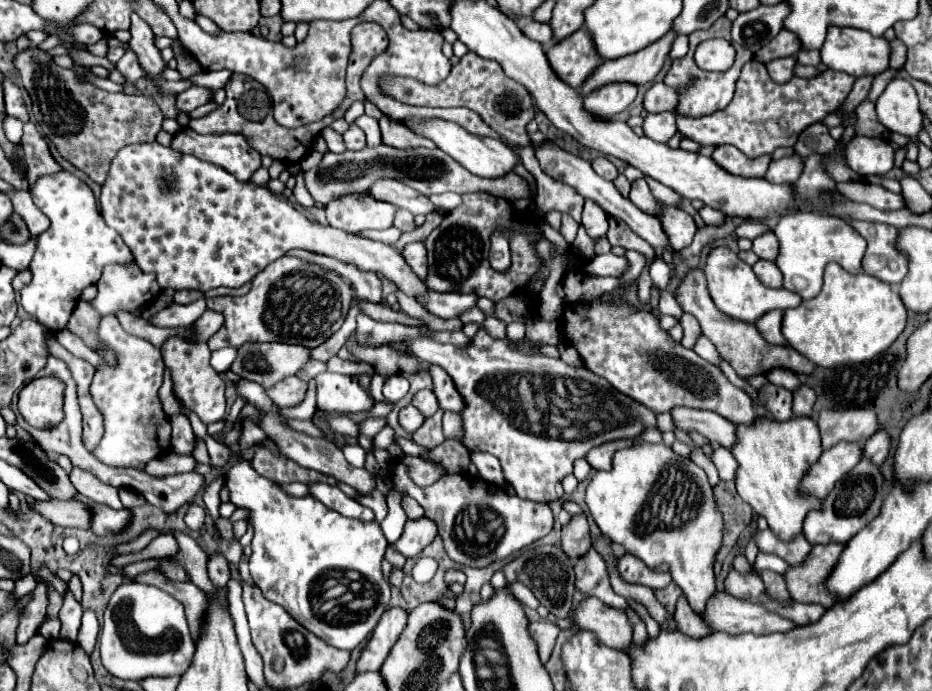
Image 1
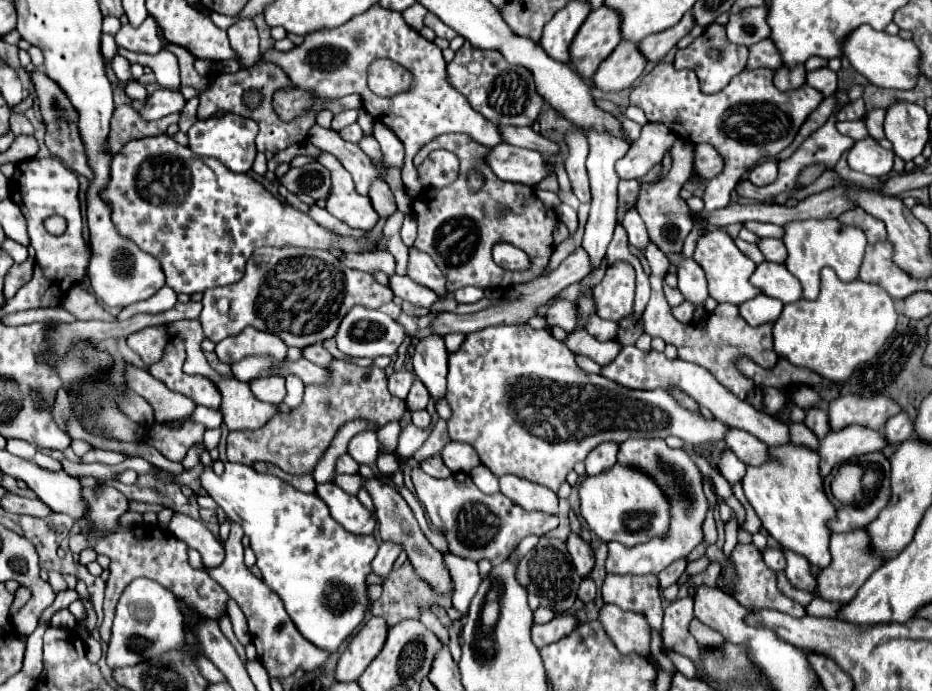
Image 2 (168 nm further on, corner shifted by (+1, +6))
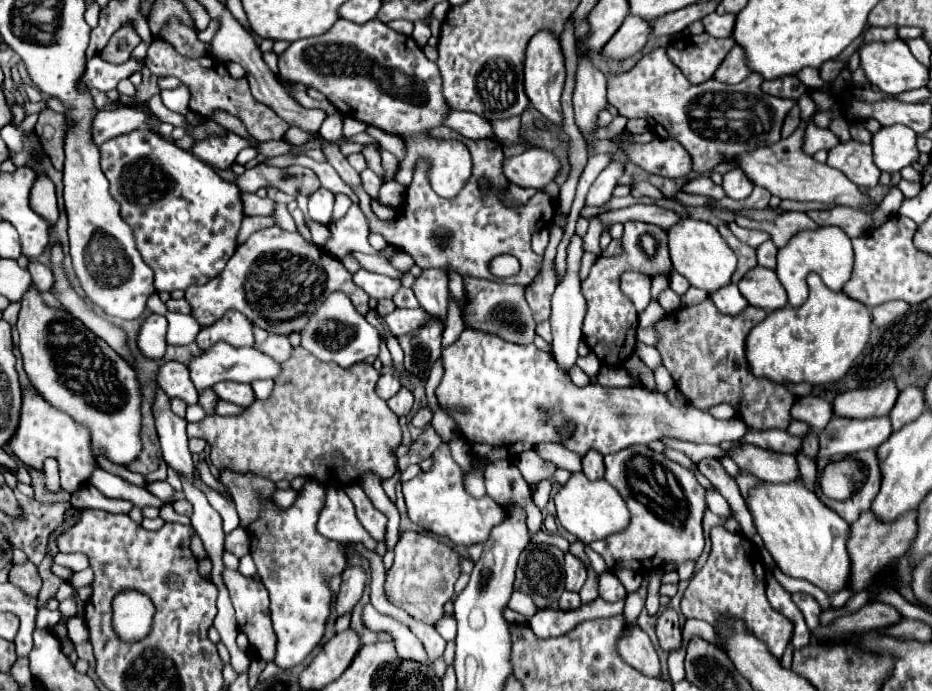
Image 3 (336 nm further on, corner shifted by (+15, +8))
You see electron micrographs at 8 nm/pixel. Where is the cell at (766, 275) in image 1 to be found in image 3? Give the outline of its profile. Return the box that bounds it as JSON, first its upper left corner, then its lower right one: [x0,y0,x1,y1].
[737,266,787,312]

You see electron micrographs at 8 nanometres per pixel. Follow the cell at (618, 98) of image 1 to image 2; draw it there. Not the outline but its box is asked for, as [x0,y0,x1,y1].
[593,42,647,92]

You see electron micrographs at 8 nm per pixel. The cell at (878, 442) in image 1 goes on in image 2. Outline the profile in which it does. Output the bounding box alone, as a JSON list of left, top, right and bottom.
[883,412,913,446]

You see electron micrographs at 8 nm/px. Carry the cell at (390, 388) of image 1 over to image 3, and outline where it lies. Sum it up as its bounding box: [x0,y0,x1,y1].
[377,374,401,400]

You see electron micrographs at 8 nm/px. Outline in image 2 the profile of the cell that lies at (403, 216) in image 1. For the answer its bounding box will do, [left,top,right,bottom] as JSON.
[369,182,397,218]

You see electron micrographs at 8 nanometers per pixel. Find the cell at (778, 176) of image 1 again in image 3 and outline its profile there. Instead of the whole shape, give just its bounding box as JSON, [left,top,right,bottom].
[723,168,753,200]

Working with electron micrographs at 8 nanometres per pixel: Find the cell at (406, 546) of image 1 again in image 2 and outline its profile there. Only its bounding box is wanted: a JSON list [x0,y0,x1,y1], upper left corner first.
[373,542,403,576]

